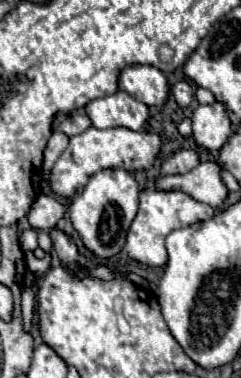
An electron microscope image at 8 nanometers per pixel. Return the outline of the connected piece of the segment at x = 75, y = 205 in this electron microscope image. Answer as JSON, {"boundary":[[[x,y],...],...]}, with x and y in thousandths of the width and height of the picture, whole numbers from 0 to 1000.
{"boundary":[[[423,450],[373,471],[340,508],[324,508],[290,534],[290,577],[299,598],[332,619],[349,651],[407,683],[448,688],[498,672],[523,614],[573,561],[573,487],[548,460],[515,450]]]}

